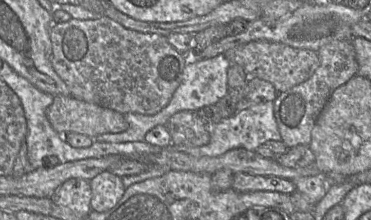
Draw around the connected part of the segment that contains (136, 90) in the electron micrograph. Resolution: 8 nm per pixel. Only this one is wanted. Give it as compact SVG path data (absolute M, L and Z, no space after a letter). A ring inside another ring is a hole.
M106 16L88 20L71 18L63 23L54 22L50 29L50 40L52 67L69 88L71 96L121 114L154 115L161 111L180 85L183 70L188 62L188 56L177 51L166 36L128 29Z

